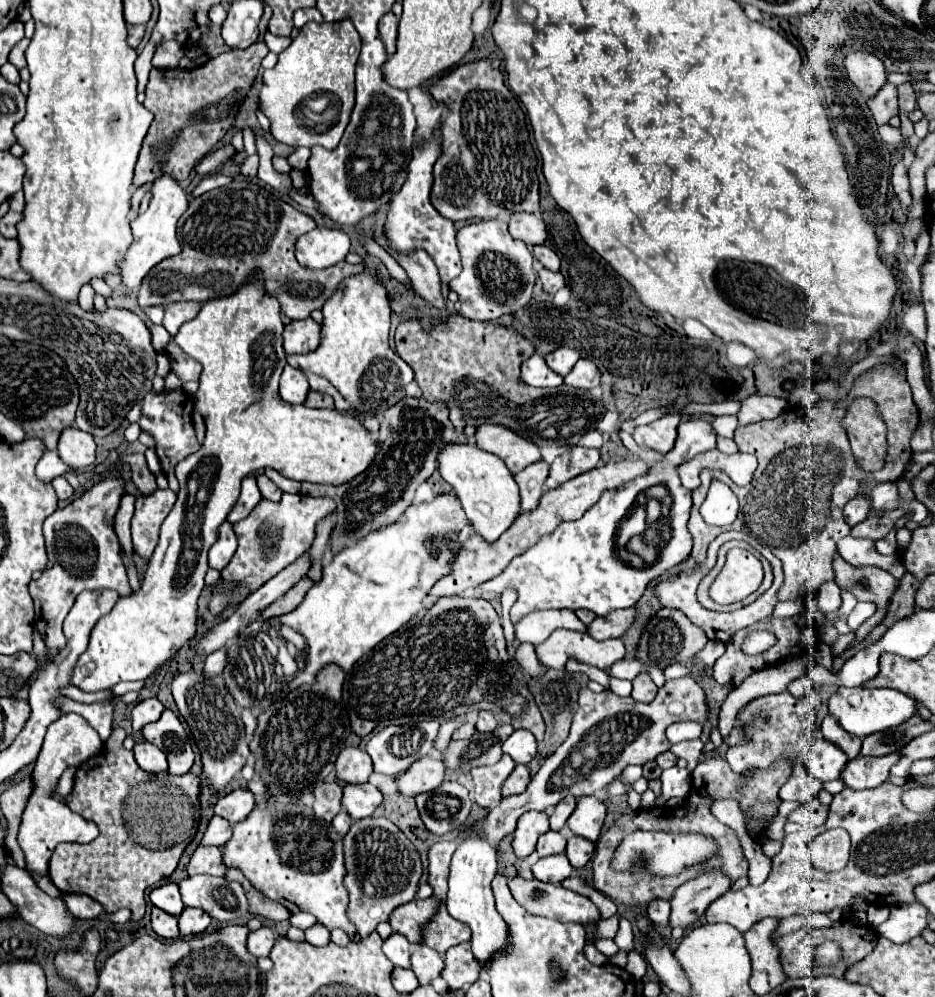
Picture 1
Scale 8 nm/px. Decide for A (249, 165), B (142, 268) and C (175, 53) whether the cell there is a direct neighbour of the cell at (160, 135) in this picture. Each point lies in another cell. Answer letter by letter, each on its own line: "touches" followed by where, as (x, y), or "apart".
A: apart
B: touches (166, 173)
C: touches (165, 69)

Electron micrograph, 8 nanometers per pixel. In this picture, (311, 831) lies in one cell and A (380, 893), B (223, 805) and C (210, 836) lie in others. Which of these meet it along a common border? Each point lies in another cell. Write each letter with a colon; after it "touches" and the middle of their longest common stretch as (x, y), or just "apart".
A: touches (347, 891)
B: touches (246, 818)
C: touches (229, 839)

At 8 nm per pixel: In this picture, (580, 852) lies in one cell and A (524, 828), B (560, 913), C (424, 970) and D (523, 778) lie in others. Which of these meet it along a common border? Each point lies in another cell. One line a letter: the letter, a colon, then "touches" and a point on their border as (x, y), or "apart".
A: apart
B: apart
C: apart
D: apart

